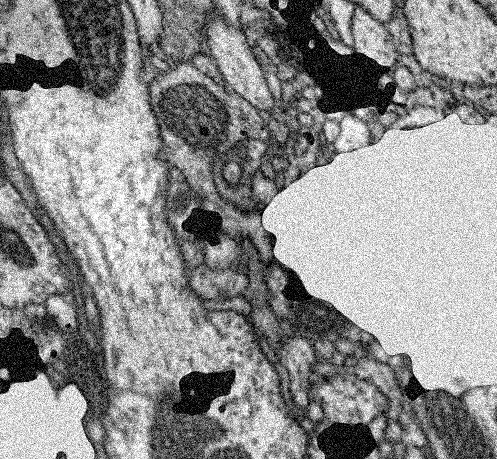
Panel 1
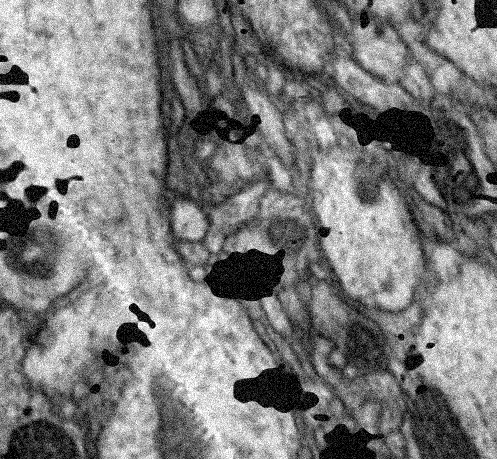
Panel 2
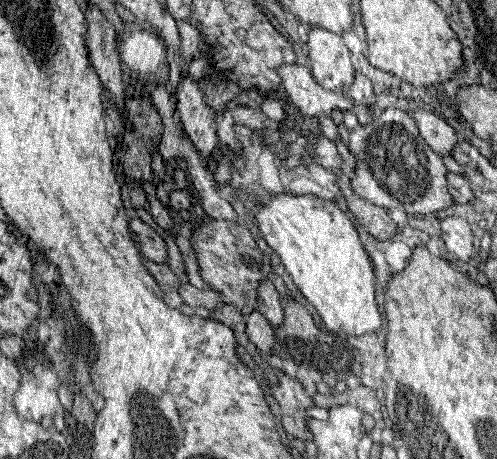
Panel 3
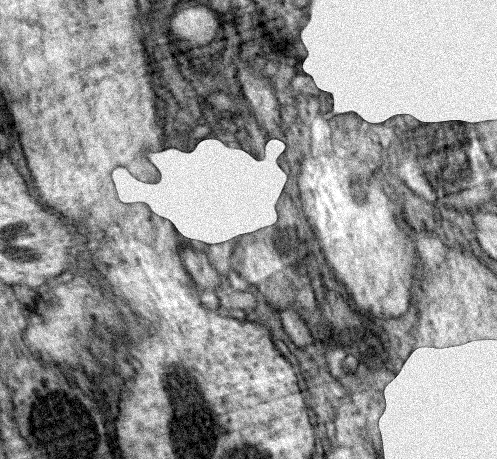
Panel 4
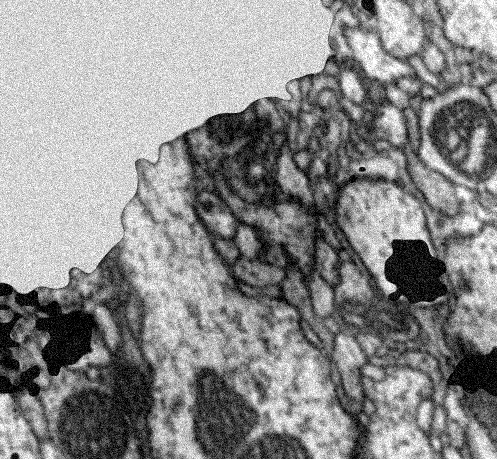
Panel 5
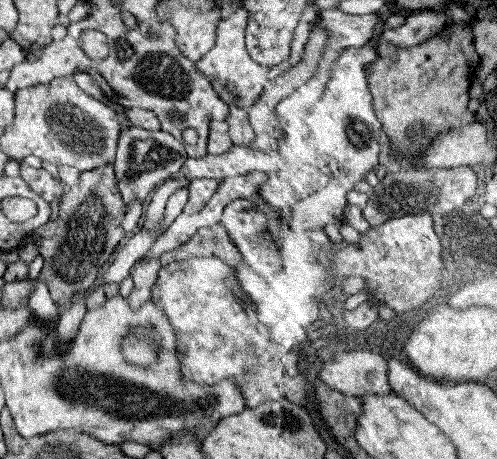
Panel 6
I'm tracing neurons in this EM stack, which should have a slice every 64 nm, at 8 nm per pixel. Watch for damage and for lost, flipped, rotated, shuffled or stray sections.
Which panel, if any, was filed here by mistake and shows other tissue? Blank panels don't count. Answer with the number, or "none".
6

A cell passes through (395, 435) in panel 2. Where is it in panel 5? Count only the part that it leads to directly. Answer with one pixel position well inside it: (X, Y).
(457, 436)

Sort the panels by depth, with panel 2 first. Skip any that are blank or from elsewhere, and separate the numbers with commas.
2, 4, 3, 5, 1

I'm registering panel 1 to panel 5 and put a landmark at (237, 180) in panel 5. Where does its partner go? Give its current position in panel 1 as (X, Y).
(216, 173)

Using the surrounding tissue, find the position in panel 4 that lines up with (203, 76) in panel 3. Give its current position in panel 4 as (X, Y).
(262, 47)

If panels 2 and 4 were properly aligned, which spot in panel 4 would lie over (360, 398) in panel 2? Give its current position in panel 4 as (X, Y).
(368, 396)

